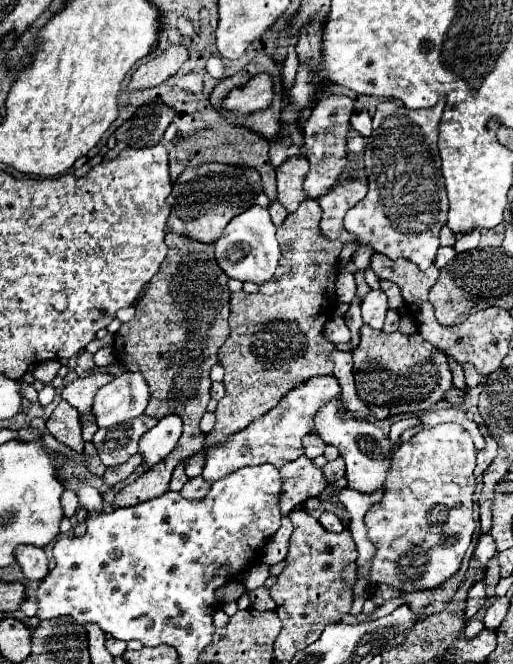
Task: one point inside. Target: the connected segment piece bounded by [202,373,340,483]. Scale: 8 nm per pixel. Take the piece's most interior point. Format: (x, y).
(276, 438)

